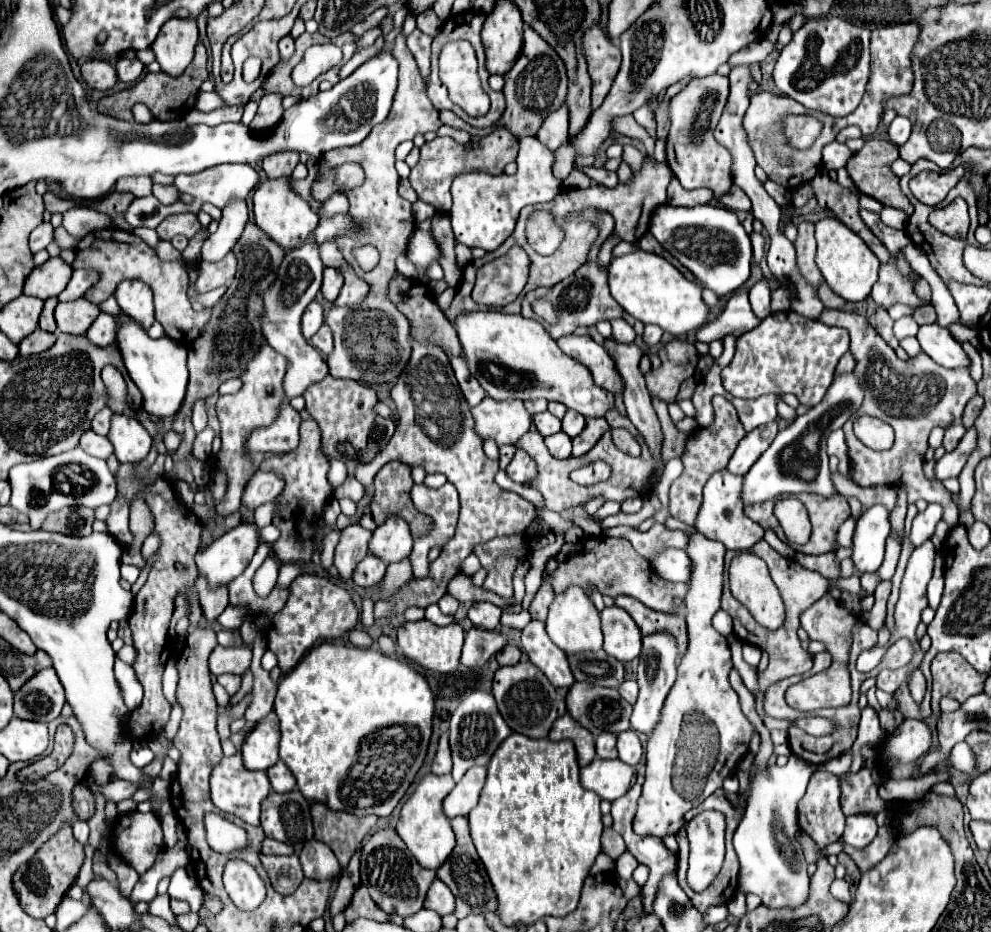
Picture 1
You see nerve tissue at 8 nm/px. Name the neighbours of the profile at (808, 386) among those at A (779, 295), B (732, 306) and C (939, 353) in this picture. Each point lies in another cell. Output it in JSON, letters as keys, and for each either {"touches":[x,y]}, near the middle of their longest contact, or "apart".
{"A":{"touches":[780,311]},"B":{"touches":[749,330]},"C":"apart"}

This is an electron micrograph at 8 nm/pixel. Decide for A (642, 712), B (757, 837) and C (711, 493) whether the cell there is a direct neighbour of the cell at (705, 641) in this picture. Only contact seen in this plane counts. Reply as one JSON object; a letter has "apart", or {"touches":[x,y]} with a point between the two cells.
{"A":{"touches":[666,698]},"B":{"touches":[741,759]},"C":{"touches":[711,539]}}

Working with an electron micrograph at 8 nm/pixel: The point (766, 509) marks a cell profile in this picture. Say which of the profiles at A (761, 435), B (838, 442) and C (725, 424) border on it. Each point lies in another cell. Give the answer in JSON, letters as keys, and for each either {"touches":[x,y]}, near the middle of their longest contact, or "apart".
{"A":"apart","B":"apart","C":"apart"}

